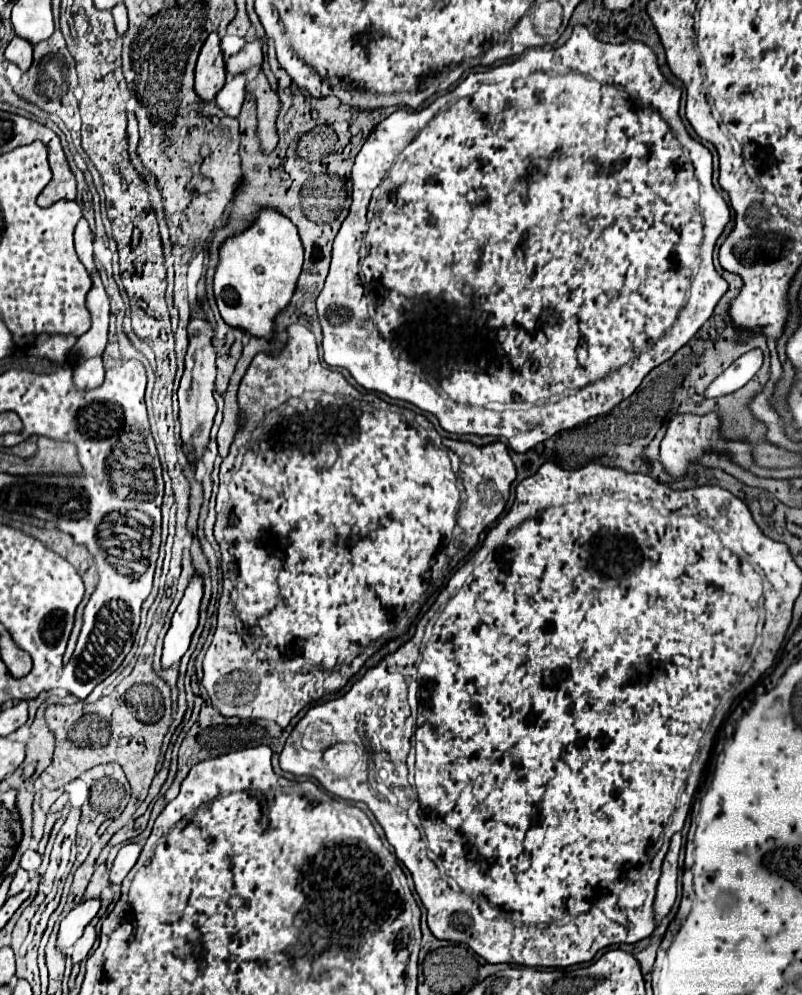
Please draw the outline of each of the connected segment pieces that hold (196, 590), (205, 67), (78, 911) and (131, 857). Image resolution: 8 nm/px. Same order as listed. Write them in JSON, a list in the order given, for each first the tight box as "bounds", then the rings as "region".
[{"bounds":[161,573,203,667],"region":[[[195,573],[185,589],[185,595],[183,595],[183,599],[173,615],[171,627],[165,635],[163,659],[161,659],[165,667],[171,667],[173,663],[177,663],[189,649],[191,635],[197,629],[201,597],[203,597],[203,577]]]},{"bounds":[195,33,225,101],"region":[[[211,33],[199,53],[195,69],[195,91],[203,101],[215,99],[215,95],[225,85],[225,61],[221,51],[221,39],[217,33]]]},{"bounds":[57,899,101,953],"region":[[[87,899],[81,901],[75,909],[71,909],[71,913],[61,921],[61,929],[59,929],[59,939],[57,945],[69,953],[73,943],[83,935],[83,929],[93,921],[93,917],[97,915],[101,907],[101,899]]]},{"bounds":[109,843,141,883],"region":[[[127,843],[121,847],[113,867],[111,867],[111,873],[109,873],[109,881],[111,883],[123,883],[123,879],[127,877],[127,873],[133,869],[133,865],[137,863],[139,859],[139,853],[141,853],[141,845],[139,843]]]}]

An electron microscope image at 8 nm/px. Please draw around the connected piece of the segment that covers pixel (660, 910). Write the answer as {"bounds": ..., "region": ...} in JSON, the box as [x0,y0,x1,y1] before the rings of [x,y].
{"bounds":[655,833,681,919],"region":[[[681,833],[671,839],[665,863],[663,863],[663,873],[657,885],[657,899],[655,899],[655,915],[657,919],[663,919],[677,897],[677,859],[679,859],[679,847],[681,847]]]}

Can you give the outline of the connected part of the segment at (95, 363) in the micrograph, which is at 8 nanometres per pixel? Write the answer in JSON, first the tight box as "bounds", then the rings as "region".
{"bounds":[73,357,105,389],"region":[[[101,357],[87,359],[87,361],[81,361],[81,365],[75,367],[73,381],[81,389],[93,389],[93,387],[99,387],[103,383],[103,373],[105,373],[105,369],[103,369],[103,363],[101,363]]]}

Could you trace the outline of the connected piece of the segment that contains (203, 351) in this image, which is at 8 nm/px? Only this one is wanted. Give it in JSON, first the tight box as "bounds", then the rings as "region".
{"bounds":[179,303,217,463],"region":[[[197,303],[197,309],[187,325],[189,333],[189,349],[185,355],[185,373],[181,377],[179,385],[179,421],[181,421],[181,439],[183,439],[183,451],[191,463],[197,461],[197,451],[203,451],[209,443],[209,431],[213,425],[213,417],[217,411],[217,403],[213,399],[215,389],[215,349],[211,345],[213,341],[213,327],[207,321],[205,311]]]}

